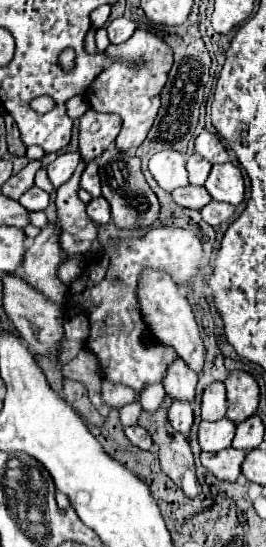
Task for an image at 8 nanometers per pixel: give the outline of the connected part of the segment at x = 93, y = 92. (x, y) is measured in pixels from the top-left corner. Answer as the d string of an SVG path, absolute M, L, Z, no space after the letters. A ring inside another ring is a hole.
M137 29L129 37L129 41L119 45L109 45L105 49L105 55L111 59L111 65L93 79L93 83L85 91L85 97L95 111L121 115L123 127L117 137L117 147L121 151L129 151L131 147L139 147L145 141L157 117L159 93L167 83L167 75L171 71L173 51L163 39L155 37L149 31Z

